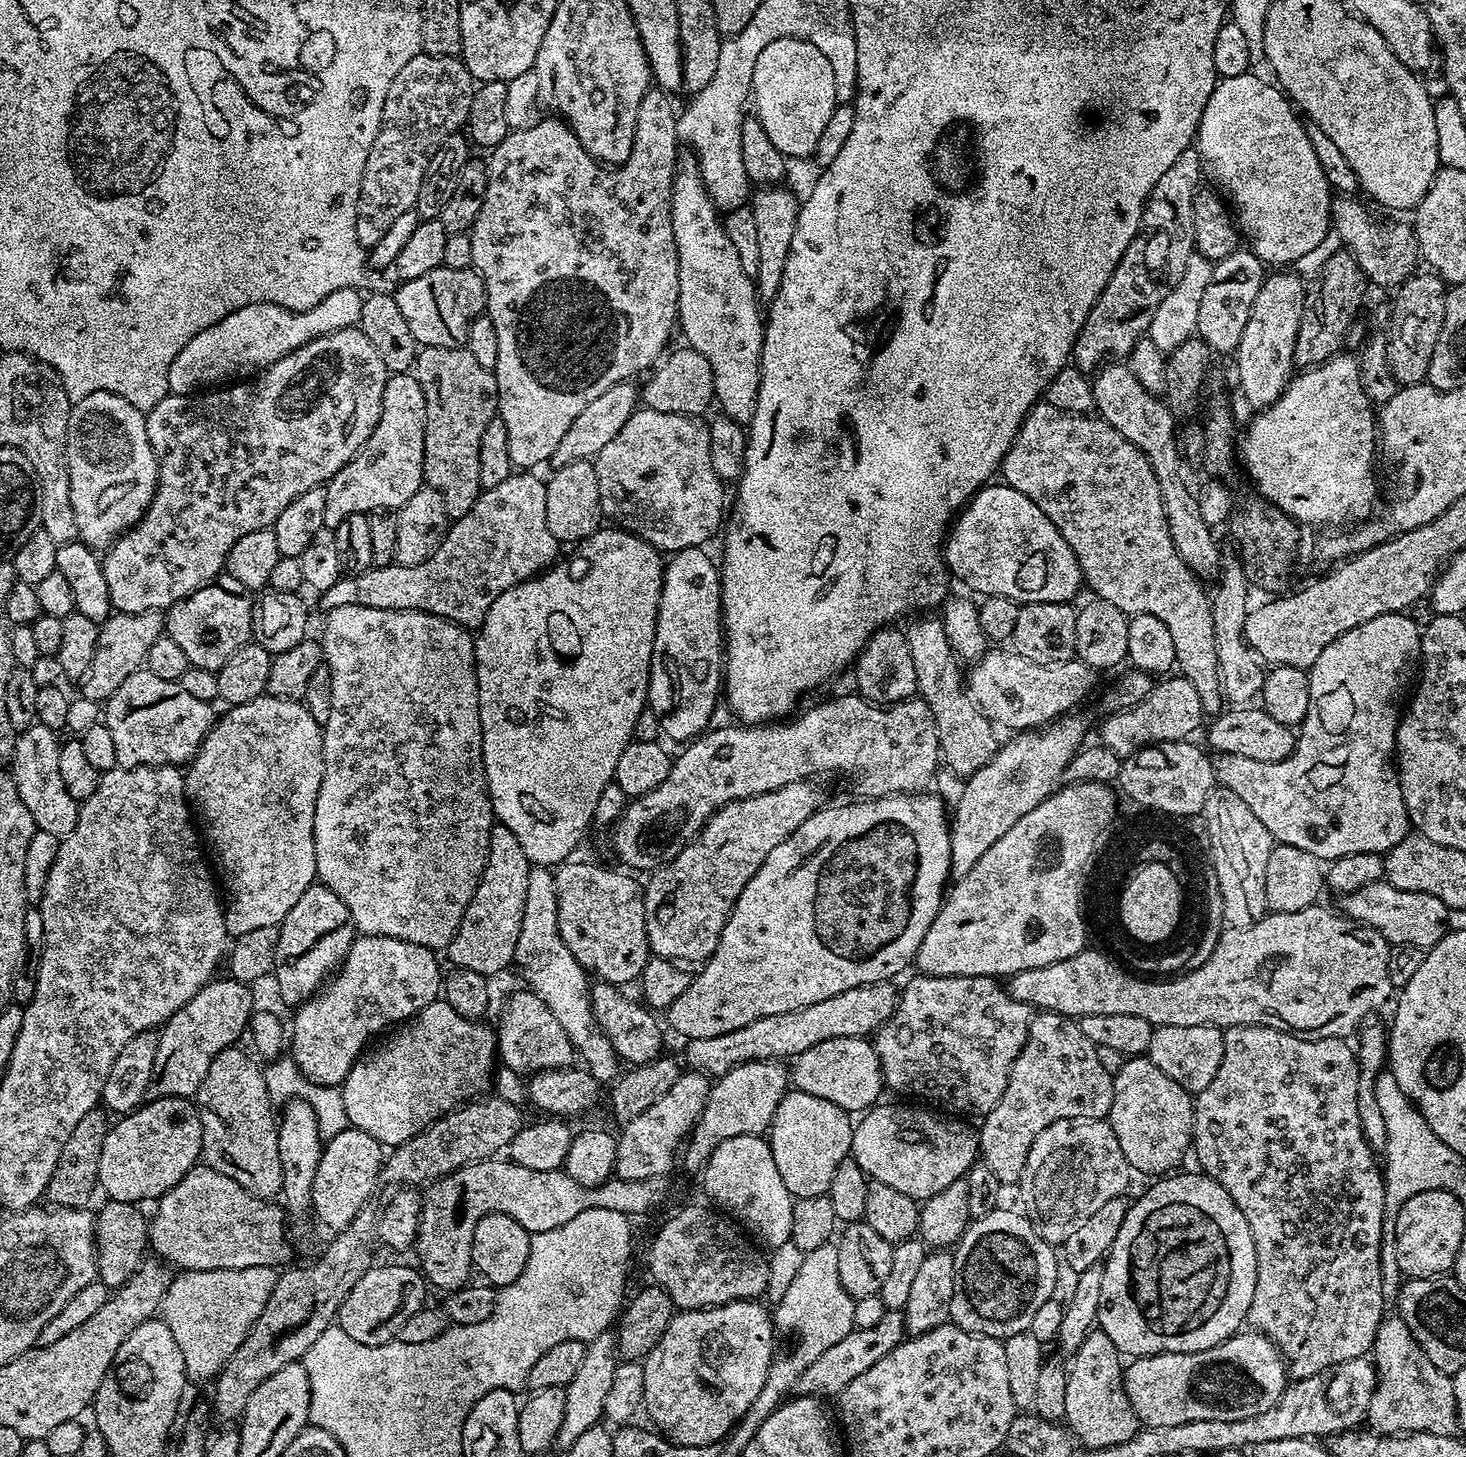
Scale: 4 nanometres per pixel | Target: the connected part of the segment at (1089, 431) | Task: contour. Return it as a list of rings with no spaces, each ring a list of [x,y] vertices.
[[[1037,402],[1028,411],[1010,450],[1004,455],[1002,480],[1026,494],[1026,498],[1058,526],[1062,538],[1066,538],[1070,550],[1074,550],[1078,558],[1083,583],[1092,587],[1093,597],[1110,602],[1110,606],[1118,606],[1118,610],[1129,617],[1150,614],[1164,623],[1174,642],[1175,667],[1179,675],[1185,676],[1194,690],[1198,690],[1198,702],[1202,702],[1205,713],[1212,718],[1219,716],[1226,701],[1220,688],[1212,602],[1209,593],[1204,593],[1200,585],[1203,583],[1188,569],[1170,538],[1158,478],[1154,478],[1154,470],[1146,457],[1099,415],[1067,412],[1053,404]]]

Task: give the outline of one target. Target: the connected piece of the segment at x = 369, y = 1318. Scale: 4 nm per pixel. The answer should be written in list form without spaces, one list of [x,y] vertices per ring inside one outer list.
[[[377,1263],[366,1270],[366,1274],[358,1278],[354,1290],[346,1294],[338,1310],[336,1324],[339,1328],[346,1330],[354,1342],[362,1342],[362,1346],[382,1346],[397,1339],[406,1318],[418,1314],[418,1310],[425,1307],[424,1295],[430,1292],[425,1277],[413,1268],[407,1268],[404,1264]]]

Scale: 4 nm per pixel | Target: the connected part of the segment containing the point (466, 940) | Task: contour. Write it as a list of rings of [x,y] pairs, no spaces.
[[[493,823],[488,860],[484,864],[484,873],[472,895],[472,901],[466,906],[466,914],[458,926],[456,936],[446,949],[446,955],[457,968],[478,970],[478,974],[492,978],[495,972],[503,970],[516,959],[518,930],[522,930],[522,906],[526,906],[526,878],[529,862],[522,842],[505,824]]]

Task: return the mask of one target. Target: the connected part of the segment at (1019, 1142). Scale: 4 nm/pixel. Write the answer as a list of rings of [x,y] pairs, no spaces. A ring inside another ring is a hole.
[[[1037,1011],[1028,1023],[1028,1040],[1012,1063],[1006,1090],[998,1106],[983,1117],[978,1128],[978,1156],[1000,1179],[1001,1185],[1019,1185],[1034,1138],[1059,1120],[1105,1119],[1114,1102],[1113,1075],[1101,1065],[1098,1050],[1073,1017]]]

